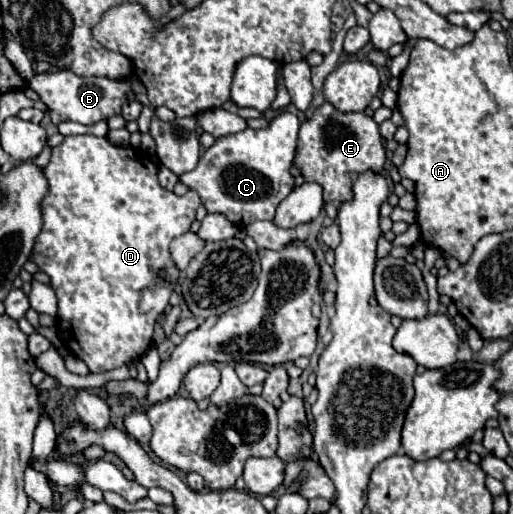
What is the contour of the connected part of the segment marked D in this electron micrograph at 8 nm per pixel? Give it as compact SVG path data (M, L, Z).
M85 134L85 136L67 136L63 144L53 148L51 154L51 162L47 164L47 168L43 170L47 182L49 182L49 192L47 196L41 200L41 214L43 214L43 228L35 240L33 246L33 256L31 260L39 266L41 272L45 272L51 278L51 288L57 294L59 300L59 330L63 332L63 340L67 344L67 348L73 350L73 354L77 354L91 372L103 372L109 368L117 368L121 364L127 364L131 360L139 360L147 348L151 346L151 336L153 336L153 328L157 322L157 316L165 310L169 294L173 292L173 286L179 282L179 268L173 264L171 252L169 252L169 244L175 236L185 234L191 228L191 222L195 220L195 212L201 204L197 192L189 190L183 196L177 196L175 192L163 188L157 180L157 162L141 148L133 148L133 146L115 146L109 142L109 138L99 138L93 134Z

